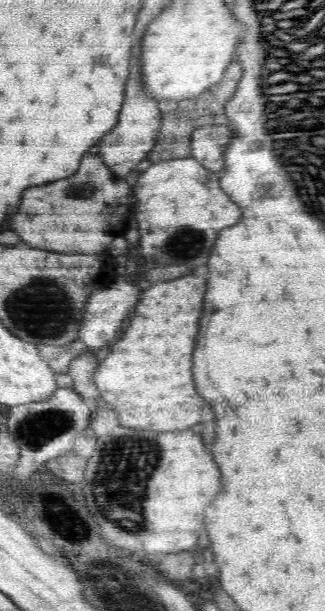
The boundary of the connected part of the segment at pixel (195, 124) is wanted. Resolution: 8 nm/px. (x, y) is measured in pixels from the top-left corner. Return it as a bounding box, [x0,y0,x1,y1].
[146,60,242,164]

